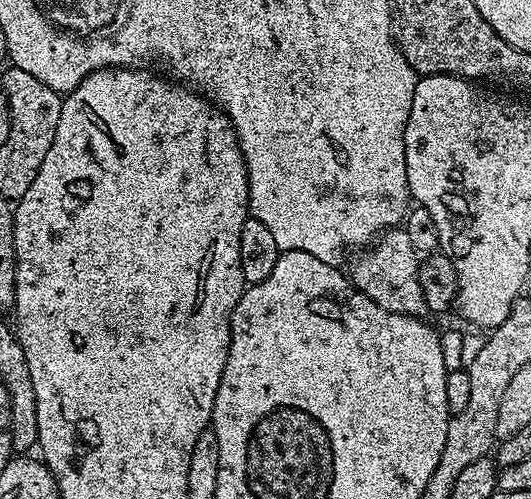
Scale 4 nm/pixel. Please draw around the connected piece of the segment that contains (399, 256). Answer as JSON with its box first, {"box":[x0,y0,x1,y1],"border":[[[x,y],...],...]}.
{"box":[348,227,427,317],"border":[[[395,227],[381,234],[369,248],[358,255],[354,266],[348,269],[348,276],[360,292],[372,299],[372,303],[384,307],[384,311],[405,317],[427,316],[424,291],[420,291],[418,278],[420,254],[412,247],[412,239],[408,239],[405,228]]]}

